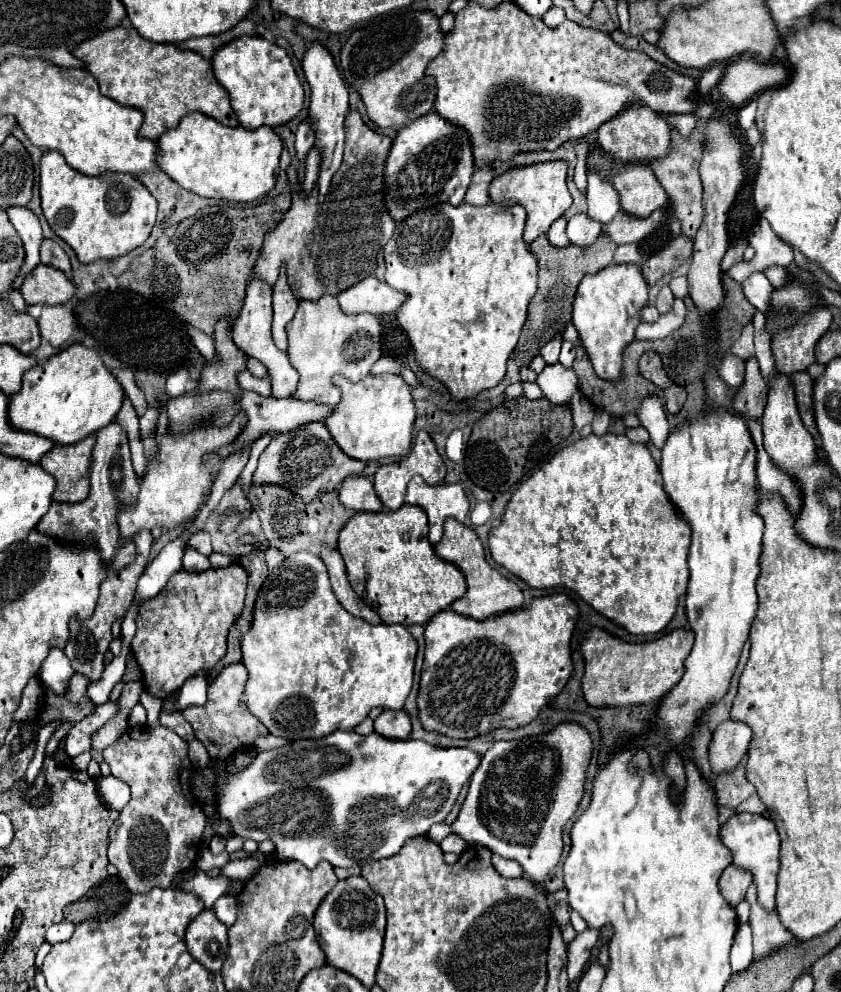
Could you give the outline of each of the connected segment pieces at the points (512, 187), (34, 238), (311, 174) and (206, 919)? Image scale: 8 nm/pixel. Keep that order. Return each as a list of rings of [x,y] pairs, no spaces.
[[[540,162],[532,166],[520,166],[504,172],[502,176],[496,176],[488,188],[488,196],[492,204],[508,206],[508,204],[520,204],[526,214],[526,228],[524,228],[524,242],[534,242],[540,234],[546,234],[550,224],[560,218],[572,204],[572,196],[566,186],[566,170],[568,162]]]
[[[12,206],[12,208],[8,208],[8,218],[14,224],[14,228],[16,228],[16,232],[22,238],[24,248],[26,248],[24,264],[18,270],[18,276],[14,278],[14,284],[12,284],[12,290],[18,290],[22,286],[24,278],[40,264],[40,244],[44,240],[44,234],[42,234],[38,216],[28,208]]]
[[[313,146],[310,152],[306,155],[304,180],[301,184],[301,189],[306,195],[308,195],[315,187],[319,173],[319,165],[320,152]]]
[[[204,908],[186,930],[186,946],[194,956],[210,972],[220,972],[224,958],[228,954],[228,928],[216,918],[212,908]]]

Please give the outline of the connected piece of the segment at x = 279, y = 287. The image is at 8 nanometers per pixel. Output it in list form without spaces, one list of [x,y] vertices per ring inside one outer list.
[[[286,266],[280,268],[280,276],[274,284],[274,320],[272,320],[272,336],[274,336],[274,344],[284,352],[286,350],[286,324],[294,318],[296,314],[296,304],[298,298],[294,296],[290,284],[288,284],[288,276],[286,276]]]

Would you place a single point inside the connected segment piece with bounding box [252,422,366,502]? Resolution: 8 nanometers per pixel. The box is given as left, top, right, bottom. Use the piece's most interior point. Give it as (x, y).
(306, 461)

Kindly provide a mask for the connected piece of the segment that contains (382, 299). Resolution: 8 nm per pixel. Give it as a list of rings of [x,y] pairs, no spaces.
[[[368,276],[338,294],[338,302],[346,314],[390,314],[396,312],[404,300],[404,292],[390,288],[386,282],[378,282],[376,276]]]

